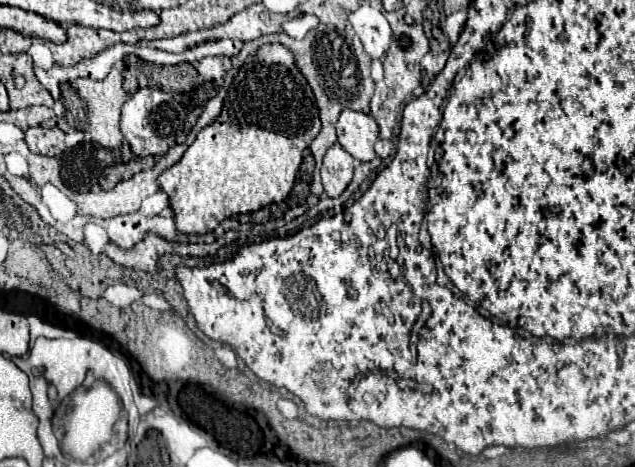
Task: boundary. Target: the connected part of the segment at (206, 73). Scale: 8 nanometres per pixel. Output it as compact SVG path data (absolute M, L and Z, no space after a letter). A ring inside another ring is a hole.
M207 56L197 62L197 72L205 80L223 78L229 68L231 68L231 58L225 58L225 56Z

